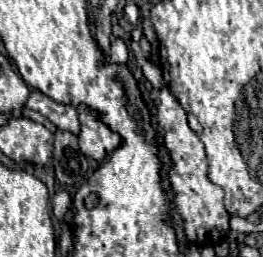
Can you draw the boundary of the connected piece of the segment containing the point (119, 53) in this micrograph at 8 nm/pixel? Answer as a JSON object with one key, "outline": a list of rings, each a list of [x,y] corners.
{"outline":[[[112,39],[110,61],[114,61],[114,63],[126,63],[128,61],[128,49],[126,49],[122,39]]]}

